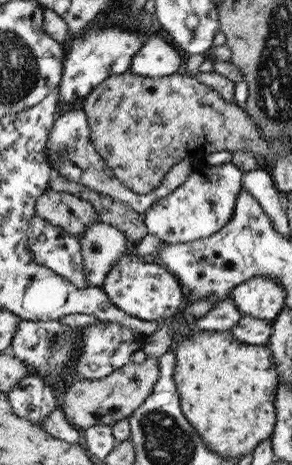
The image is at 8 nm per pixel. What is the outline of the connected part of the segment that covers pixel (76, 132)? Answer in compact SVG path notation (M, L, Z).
M72 103L68 109L63 110L61 114L57 115L52 125L48 137L47 155L51 164L51 171L54 175L67 177L75 183L81 183L83 187L105 195L109 201L117 201L123 203L127 207L131 207L135 213L144 215L147 209L150 209L159 199L167 197L179 187L183 186L187 176L193 172L191 162L189 159L181 160L176 163L171 170L166 174L163 181L155 190L147 194L137 194L133 190L127 189L119 179L115 179L112 172L109 170L105 160L97 153L90 138L90 127L86 113L82 111L81 103Z

